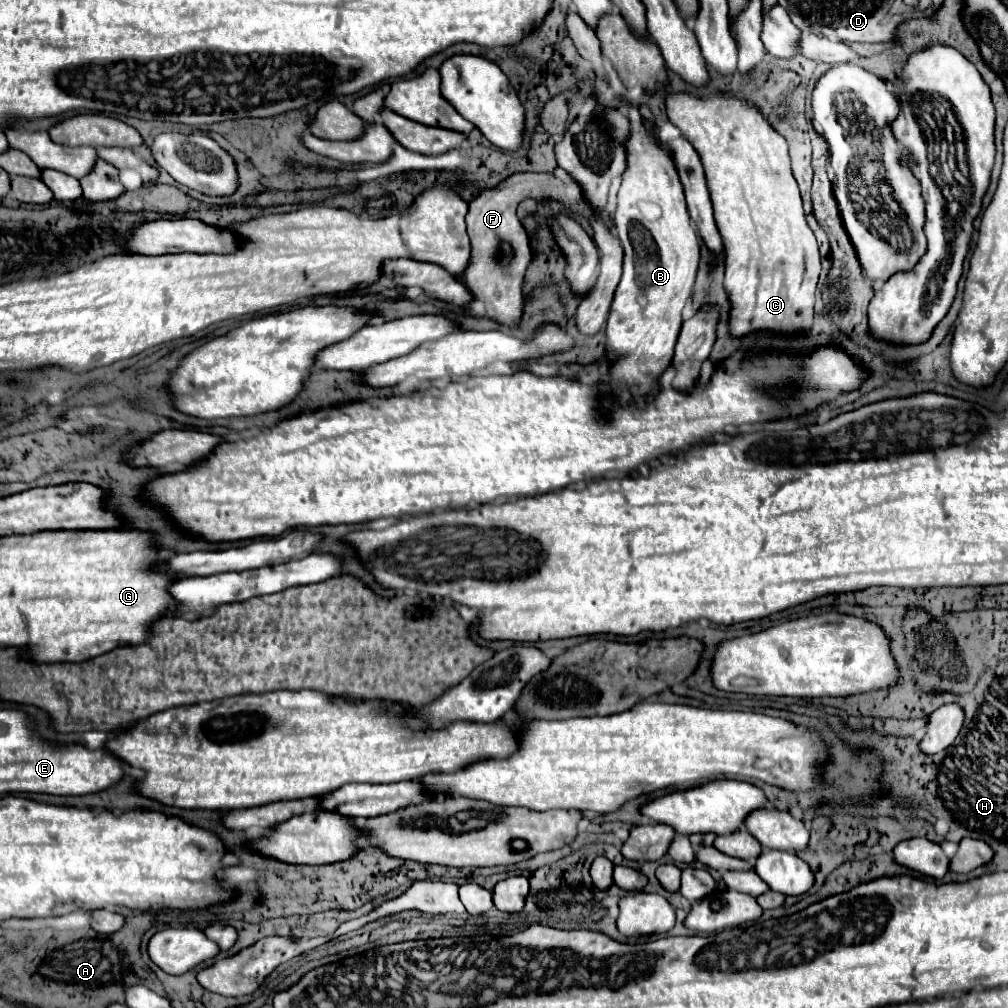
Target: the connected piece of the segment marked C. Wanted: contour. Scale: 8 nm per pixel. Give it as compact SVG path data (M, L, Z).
M670 94L666 96L668 118L680 128L702 158L710 198L714 204L716 226L722 234L726 248L726 278L724 288L732 302L730 332L744 336L752 330L778 330L796 332L808 330L814 318L814 290L820 276L820 254L816 238L806 224L798 184L790 170L790 156L786 140L768 126L764 116L748 102L728 96L692 96Z

